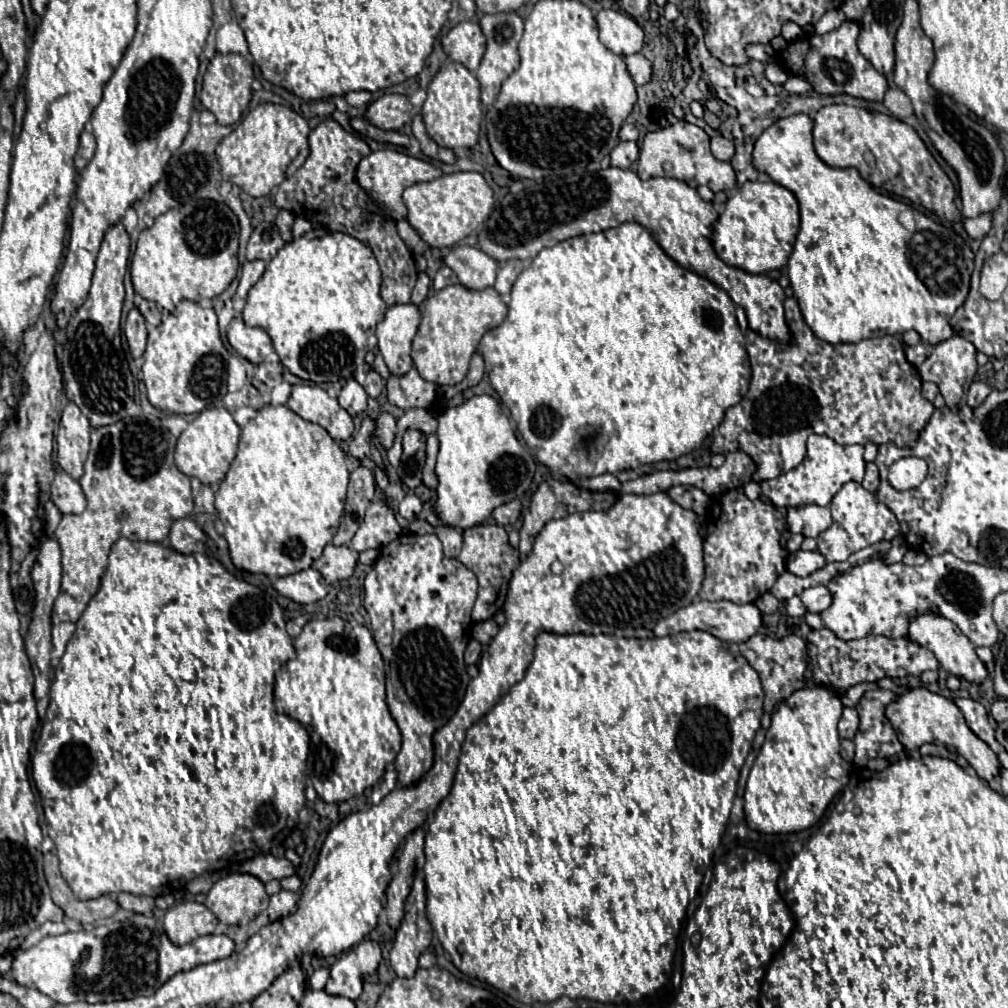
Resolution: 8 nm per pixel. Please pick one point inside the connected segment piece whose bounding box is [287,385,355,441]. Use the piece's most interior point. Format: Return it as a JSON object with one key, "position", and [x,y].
{"position":[311,402]}

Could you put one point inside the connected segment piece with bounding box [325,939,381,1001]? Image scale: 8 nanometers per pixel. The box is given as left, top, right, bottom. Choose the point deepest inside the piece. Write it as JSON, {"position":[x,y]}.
{"position":[346,977]}

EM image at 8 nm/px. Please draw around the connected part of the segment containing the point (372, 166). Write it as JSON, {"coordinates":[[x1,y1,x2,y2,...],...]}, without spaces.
{"coordinates":[[381,149,381,151,371,151,369,155,365,155,359,161,355,177,357,177,357,183,365,189,365,193,373,193,375,199,389,209,393,219,405,219,407,217,407,207,401,199,403,189,413,185,413,183,419,183,419,181,431,181,431,179,441,177,441,169,437,169,435,165,431,165,427,161,421,161,421,159,409,157,405,153,399,153,395,149]]}

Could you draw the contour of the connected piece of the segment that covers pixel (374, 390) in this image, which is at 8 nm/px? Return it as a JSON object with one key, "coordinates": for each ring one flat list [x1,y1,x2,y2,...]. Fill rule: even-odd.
{"coordinates":[[369,371,367,373,367,379,365,379,365,391,367,391,367,395,369,397,373,397,373,399,377,399,379,395,381,395,381,391,383,391,383,387,385,387,385,381,381,379,381,375,377,373,377,371]]}

